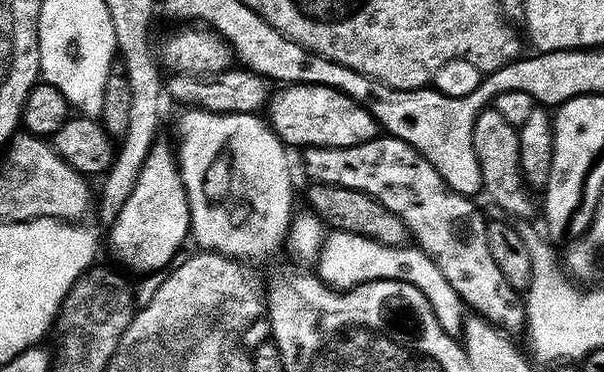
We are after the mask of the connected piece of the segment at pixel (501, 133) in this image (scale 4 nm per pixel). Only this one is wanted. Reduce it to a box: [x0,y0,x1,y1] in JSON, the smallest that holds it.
[472,107,534,218]

